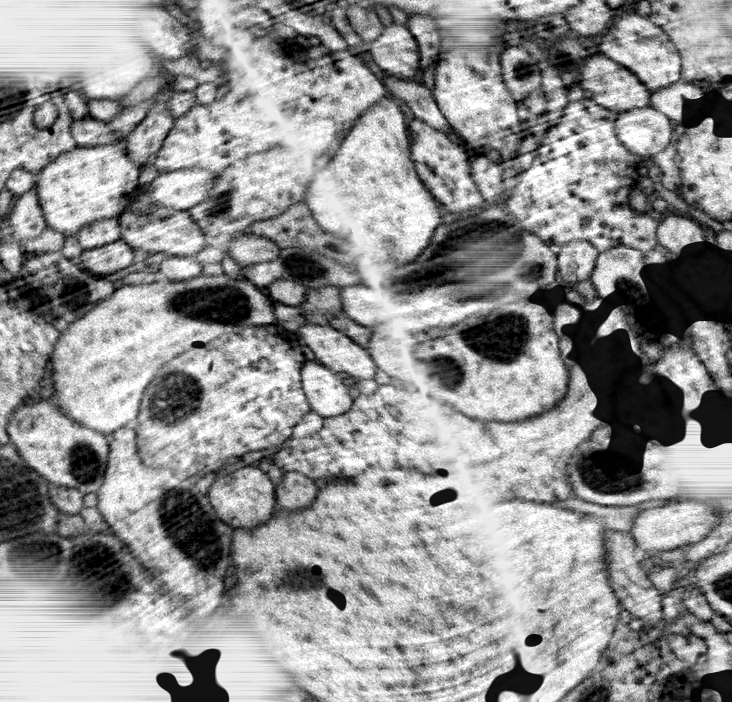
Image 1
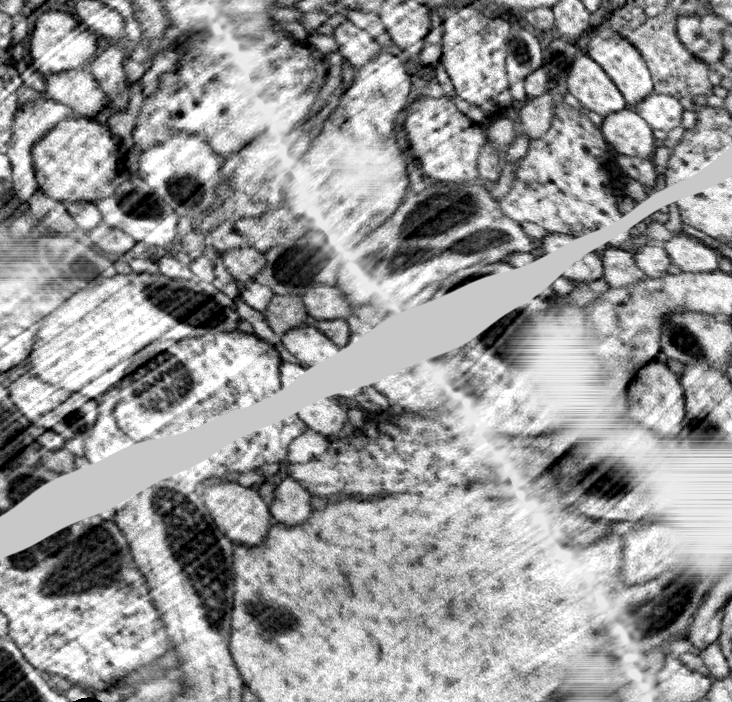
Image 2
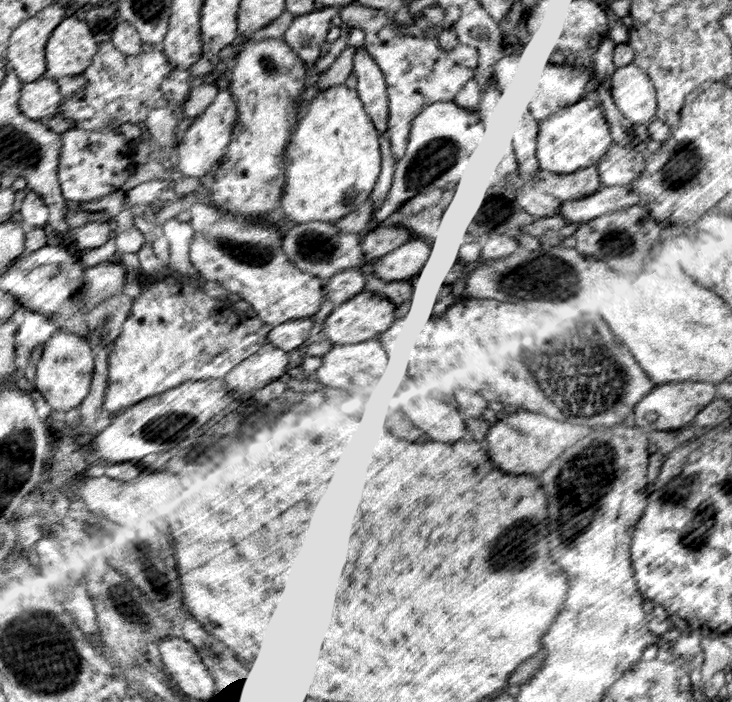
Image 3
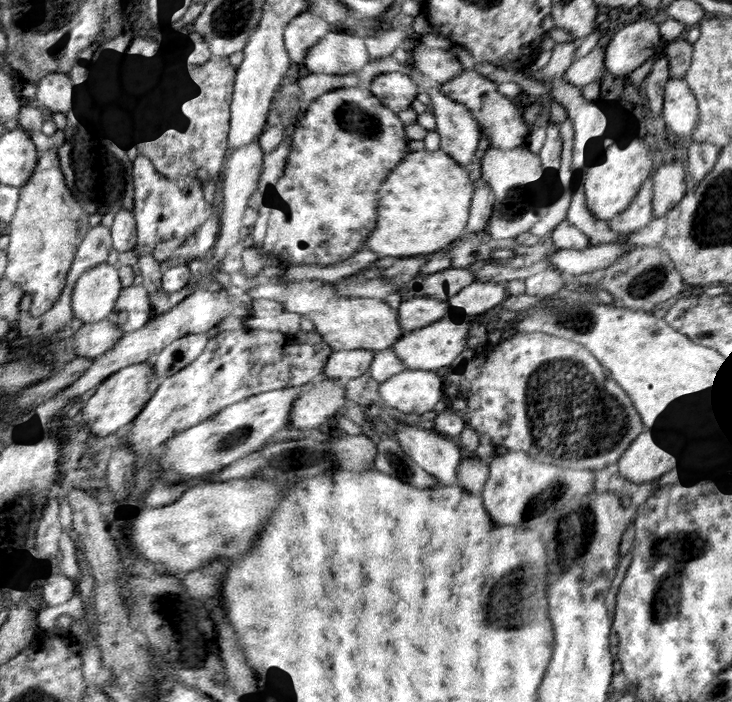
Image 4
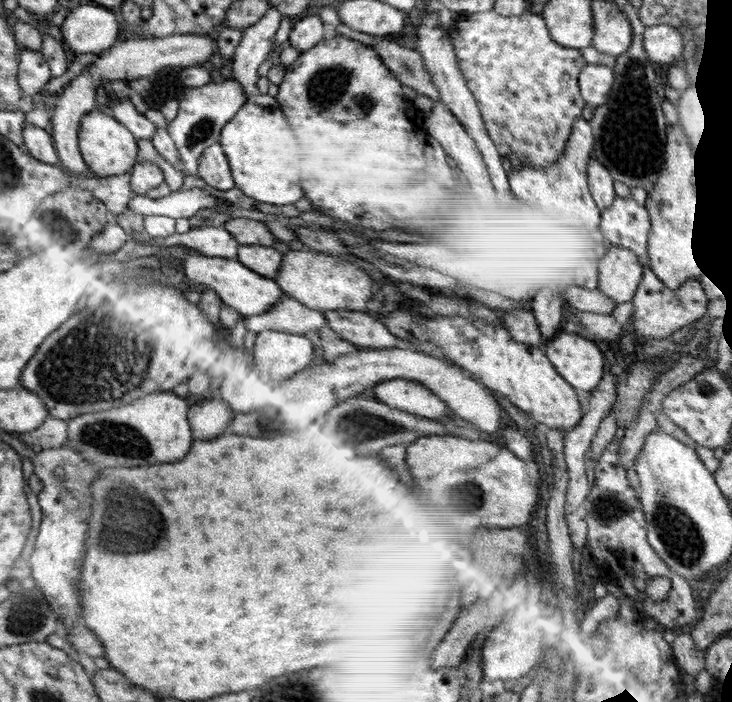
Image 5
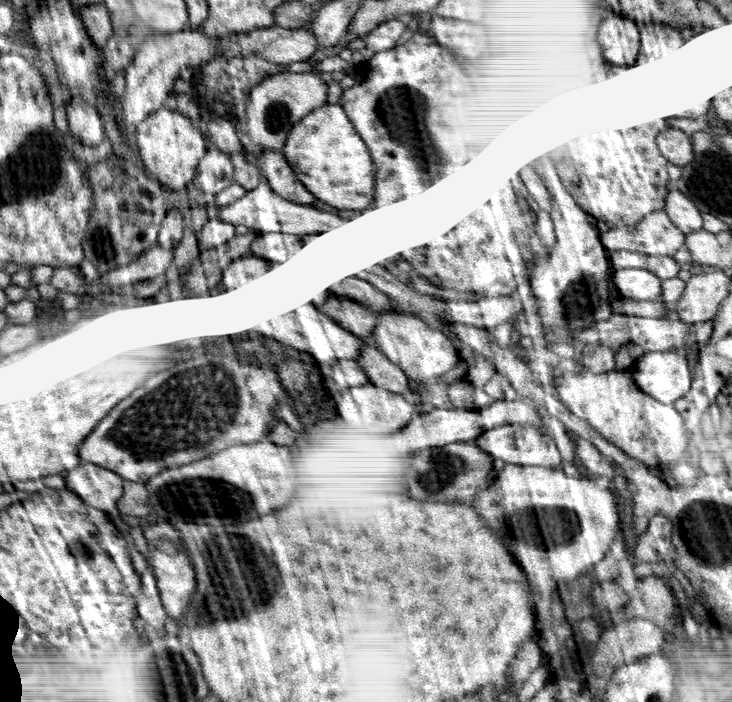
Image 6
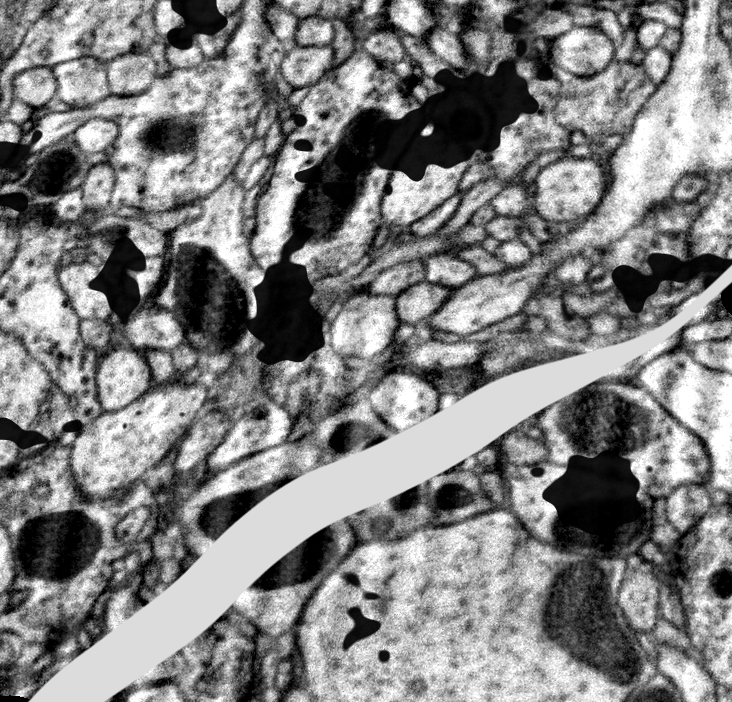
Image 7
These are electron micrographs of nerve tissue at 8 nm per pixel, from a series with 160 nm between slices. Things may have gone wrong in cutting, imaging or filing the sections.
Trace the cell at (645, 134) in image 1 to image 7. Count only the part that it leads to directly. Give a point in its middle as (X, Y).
(98, 137)

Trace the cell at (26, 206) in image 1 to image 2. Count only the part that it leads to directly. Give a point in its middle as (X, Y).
(31, 122)

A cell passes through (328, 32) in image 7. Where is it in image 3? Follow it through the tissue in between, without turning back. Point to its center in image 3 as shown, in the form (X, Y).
(218, 15)

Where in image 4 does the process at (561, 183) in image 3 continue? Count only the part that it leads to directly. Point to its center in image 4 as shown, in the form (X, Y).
(639, 213)

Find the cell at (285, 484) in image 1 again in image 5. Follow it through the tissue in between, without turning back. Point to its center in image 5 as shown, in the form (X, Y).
(472, 405)

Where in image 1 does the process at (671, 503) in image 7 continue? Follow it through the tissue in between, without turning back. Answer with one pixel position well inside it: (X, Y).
(61, 452)

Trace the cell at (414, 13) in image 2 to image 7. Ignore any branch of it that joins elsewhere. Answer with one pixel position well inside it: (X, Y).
(304, 66)

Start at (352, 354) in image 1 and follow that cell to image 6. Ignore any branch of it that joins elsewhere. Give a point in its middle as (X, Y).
(297, 325)

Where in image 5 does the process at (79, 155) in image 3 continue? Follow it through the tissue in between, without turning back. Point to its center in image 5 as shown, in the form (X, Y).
(563, 194)

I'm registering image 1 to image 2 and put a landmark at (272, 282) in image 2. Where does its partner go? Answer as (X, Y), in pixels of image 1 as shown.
(294, 276)

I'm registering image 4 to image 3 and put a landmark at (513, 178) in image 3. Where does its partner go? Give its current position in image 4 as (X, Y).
(562, 220)

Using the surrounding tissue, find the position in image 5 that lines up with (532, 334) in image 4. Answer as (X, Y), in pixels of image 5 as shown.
(170, 283)

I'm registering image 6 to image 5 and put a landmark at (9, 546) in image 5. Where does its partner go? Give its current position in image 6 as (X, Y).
(139, 615)

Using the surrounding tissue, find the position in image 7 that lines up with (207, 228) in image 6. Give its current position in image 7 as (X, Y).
(532, 252)

